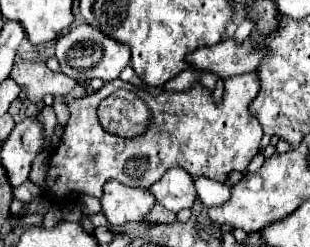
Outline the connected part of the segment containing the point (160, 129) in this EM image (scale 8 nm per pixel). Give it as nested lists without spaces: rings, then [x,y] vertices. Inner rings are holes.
[[[249,72],[225,80],[221,104],[217,104],[213,100],[213,92],[201,84],[193,84],[183,92],[161,90],[153,96],[151,92],[123,80],[113,80],[85,98],[69,100],[67,106],[71,110],[71,118],[59,146],[51,152],[45,184],[41,186],[43,196],[55,202],[75,202],[81,196],[101,198],[101,186],[107,180],[117,180],[135,188],[151,188],[173,166],[181,166],[191,178],[207,176],[217,182],[227,182],[231,172],[245,172],[251,158],[259,152],[263,130],[249,114],[249,104],[257,92],[257,72]],[[119,88],[135,92],[147,106],[151,106],[153,126],[149,126],[141,138],[123,140],[107,134],[97,120],[99,102]]]

